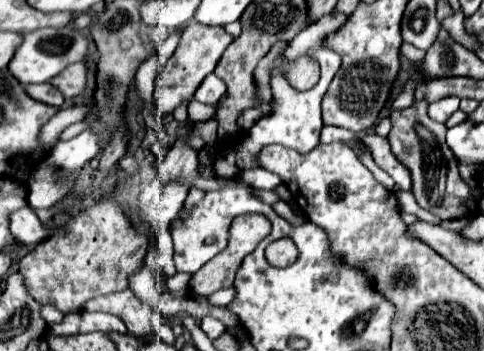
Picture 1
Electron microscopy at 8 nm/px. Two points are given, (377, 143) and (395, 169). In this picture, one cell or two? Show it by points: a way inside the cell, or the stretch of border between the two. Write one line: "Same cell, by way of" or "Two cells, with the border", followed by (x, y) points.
Same cell, by way of (391, 171), (396, 171)

